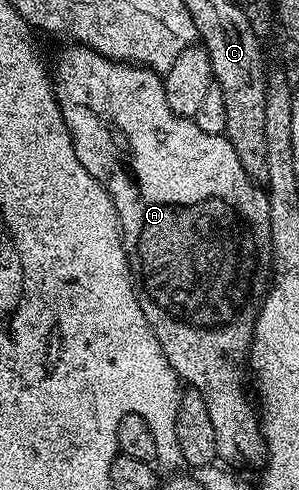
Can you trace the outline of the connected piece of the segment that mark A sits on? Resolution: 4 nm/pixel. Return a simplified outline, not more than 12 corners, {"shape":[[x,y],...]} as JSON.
{"shape":[[68,45],[54,90],[216,454],[263,468],[244,375],[268,192],[161,76]]}

